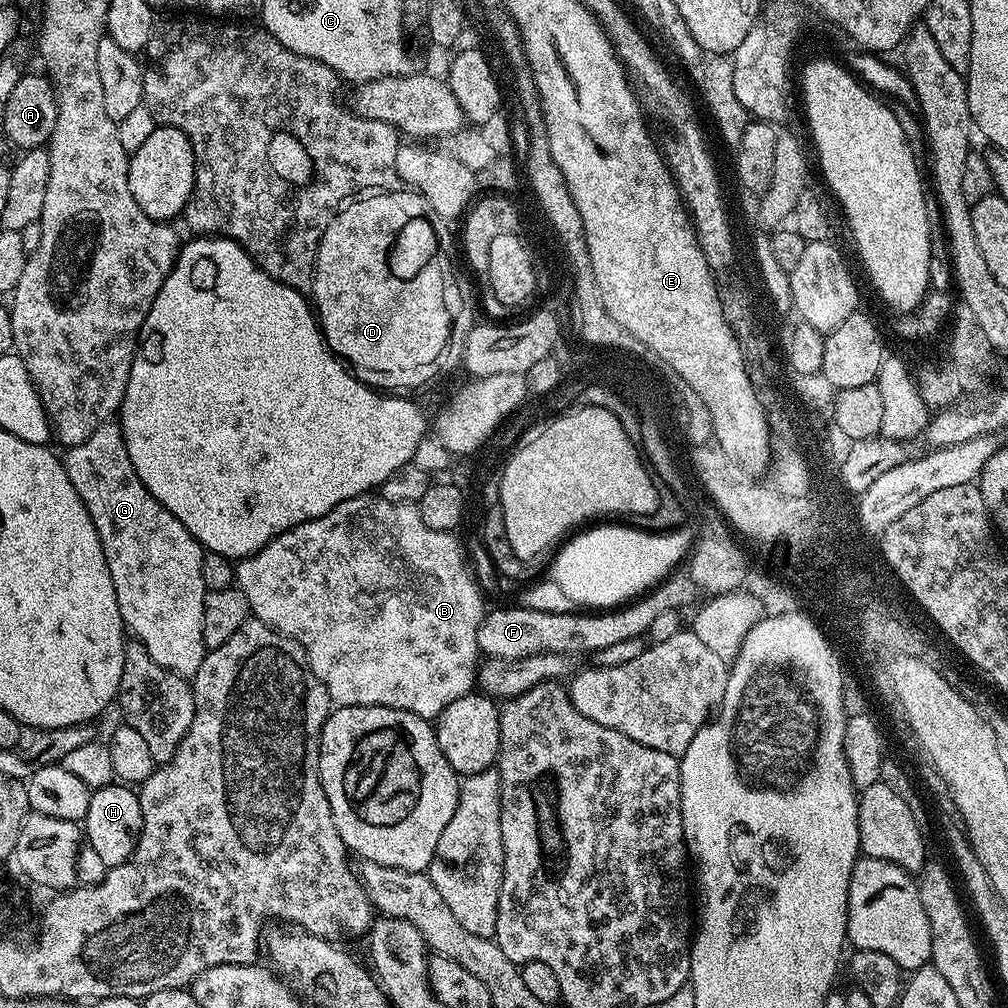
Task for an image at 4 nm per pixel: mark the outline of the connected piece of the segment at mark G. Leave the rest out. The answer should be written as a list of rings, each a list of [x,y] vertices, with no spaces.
[[[109,422],[98,426],[86,442],[68,448],[63,453],[64,469],[74,482],[74,490],[78,490],[78,498],[86,506],[94,526],[98,530],[98,538],[102,542],[102,550],[106,554],[106,562],[110,566],[110,578],[114,578],[114,594],[118,598],[118,610],[124,619],[124,627],[132,632],[135,639],[166,670],[176,676],[195,677],[198,666],[204,661],[204,639],[202,638],[202,610],[204,609],[204,593],[202,582],[202,558],[205,549],[166,506],[162,506],[146,490],[142,478],[134,470],[134,462],[130,462],[130,454],[126,450],[124,432],[119,423]]]

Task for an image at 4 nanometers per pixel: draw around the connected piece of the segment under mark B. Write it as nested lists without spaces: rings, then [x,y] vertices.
[[[379,494],[355,496],[334,506],[334,510],[322,514],[322,518],[314,518],[310,522],[302,522],[286,530],[266,546],[262,546],[262,550],[258,550],[253,556],[247,556],[246,559],[239,561],[235,565],[235,587],[240,588],[242,594],[246,594],[249,613],[255,619],[261,620],[275,632],[281,632],[283,636],[289,636],[299,642],[314,674],[322,682],[322,686],[326,686],[328,697],[331,698],[333,705],[341,708],[354,706],[397,708],[432,722],[442,714],[442,710],[446,710],[446,706],[450,706],[450,702],[473,691],[478,680],[478,665],[482,660],[476,635],[486,615],[484,596],[480,593],[471,570],[468,569],[464,548],[455,540],[456,538],[450,532],[430,530],[430,526],[422,522],[422,514],[417,505],[386,502]]]

